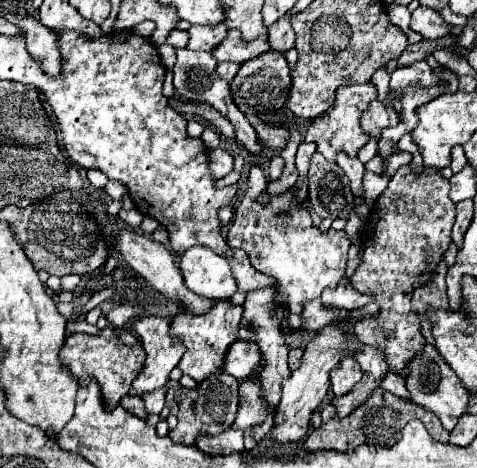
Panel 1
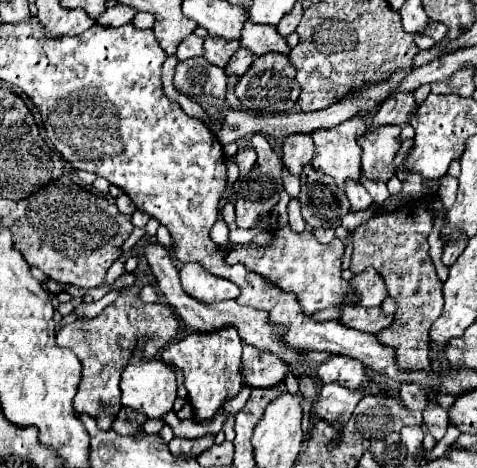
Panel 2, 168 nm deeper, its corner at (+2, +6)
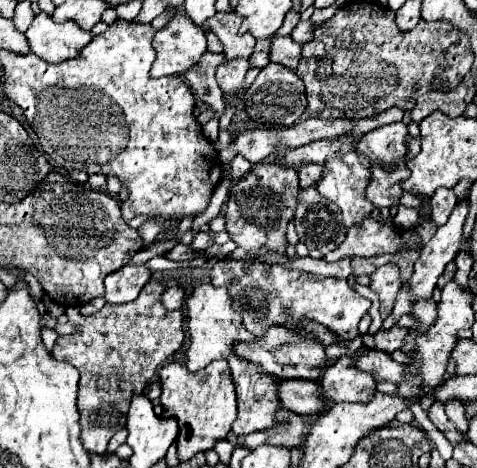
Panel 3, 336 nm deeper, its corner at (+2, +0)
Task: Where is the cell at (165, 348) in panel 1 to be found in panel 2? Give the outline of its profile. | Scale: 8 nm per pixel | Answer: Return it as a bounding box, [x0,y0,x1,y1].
[120,357,176,419]

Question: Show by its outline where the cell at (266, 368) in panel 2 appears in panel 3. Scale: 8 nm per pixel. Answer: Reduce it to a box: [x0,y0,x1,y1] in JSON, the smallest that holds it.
[278,379,324,415]

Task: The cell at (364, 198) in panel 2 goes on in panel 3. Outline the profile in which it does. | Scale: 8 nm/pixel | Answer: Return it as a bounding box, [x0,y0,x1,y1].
[324,217,404,261]

